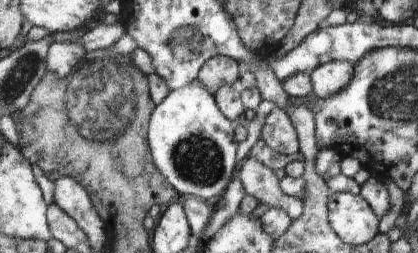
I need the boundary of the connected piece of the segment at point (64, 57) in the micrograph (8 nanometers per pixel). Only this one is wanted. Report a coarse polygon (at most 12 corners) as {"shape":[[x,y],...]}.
{"shape":[[77,41],[49,45],[47,69],[65,78],[88,55]]}

